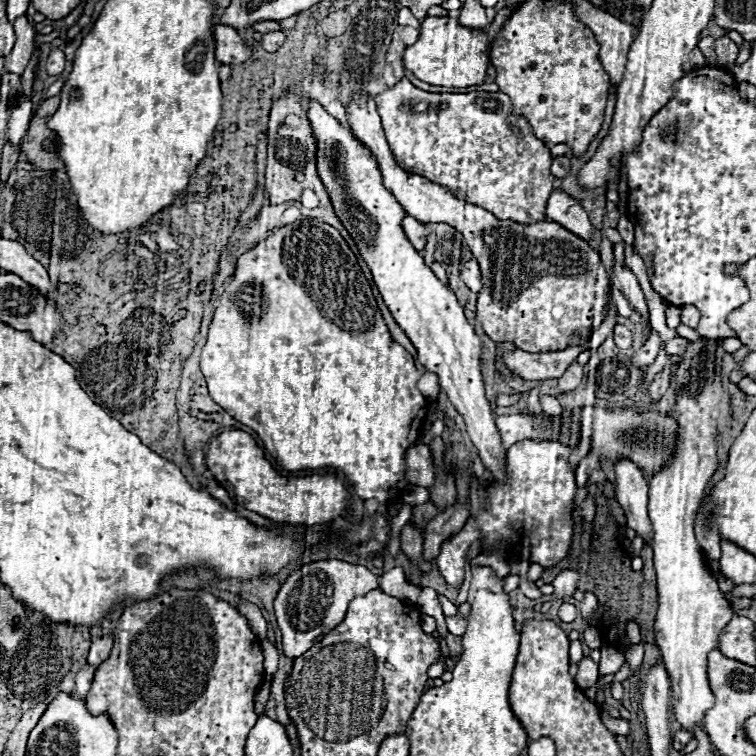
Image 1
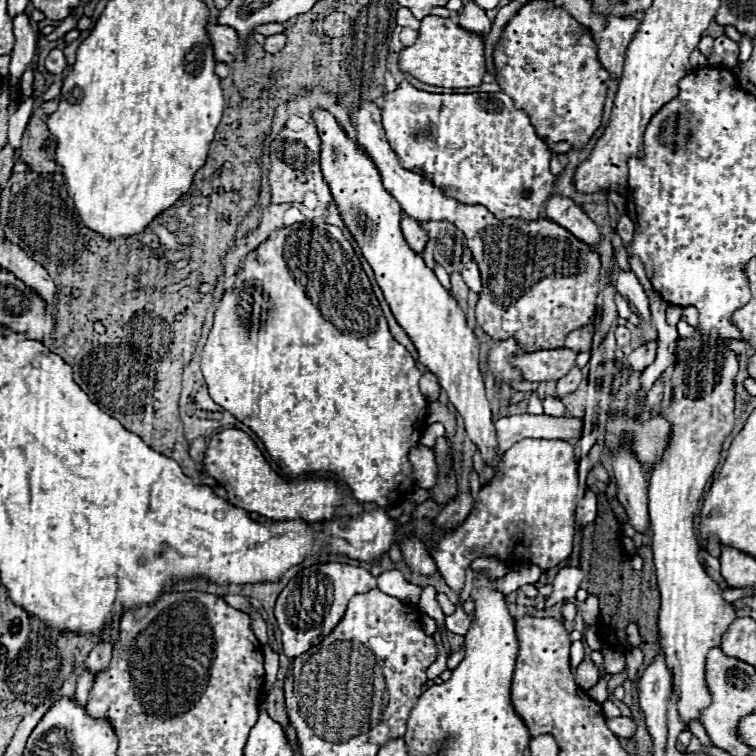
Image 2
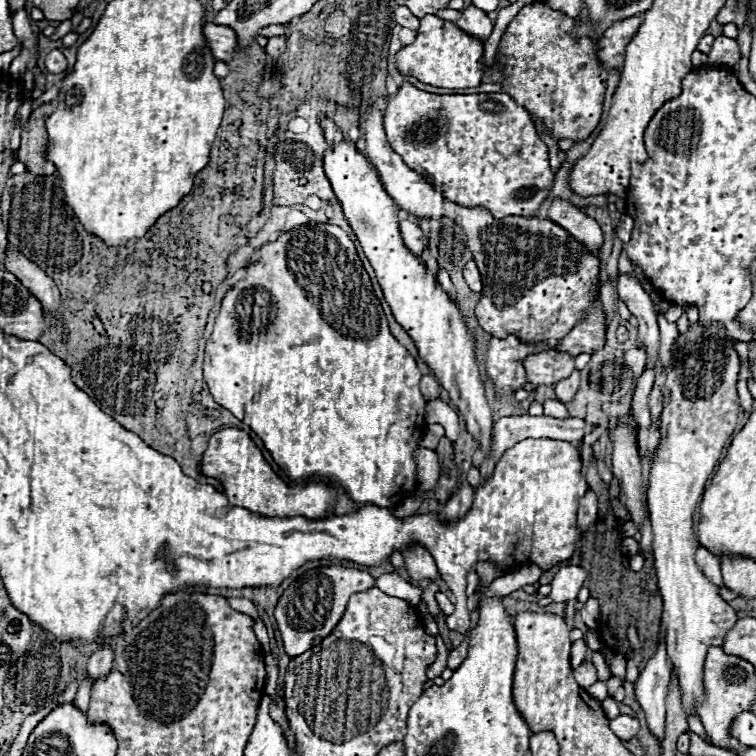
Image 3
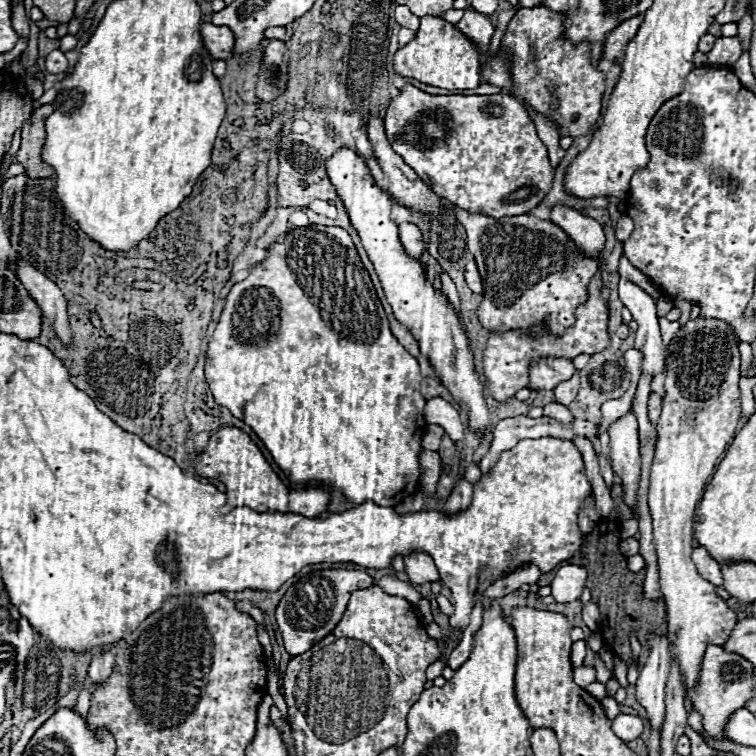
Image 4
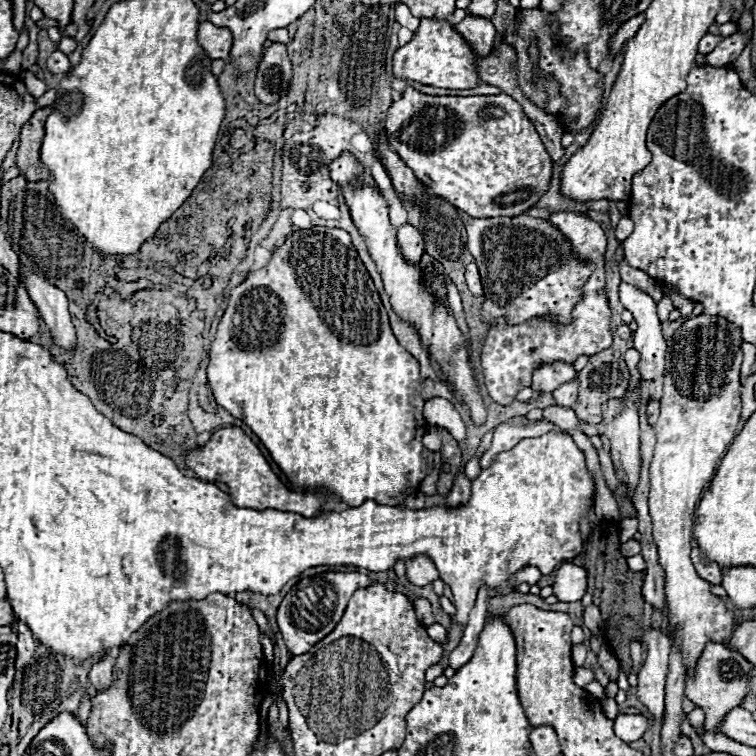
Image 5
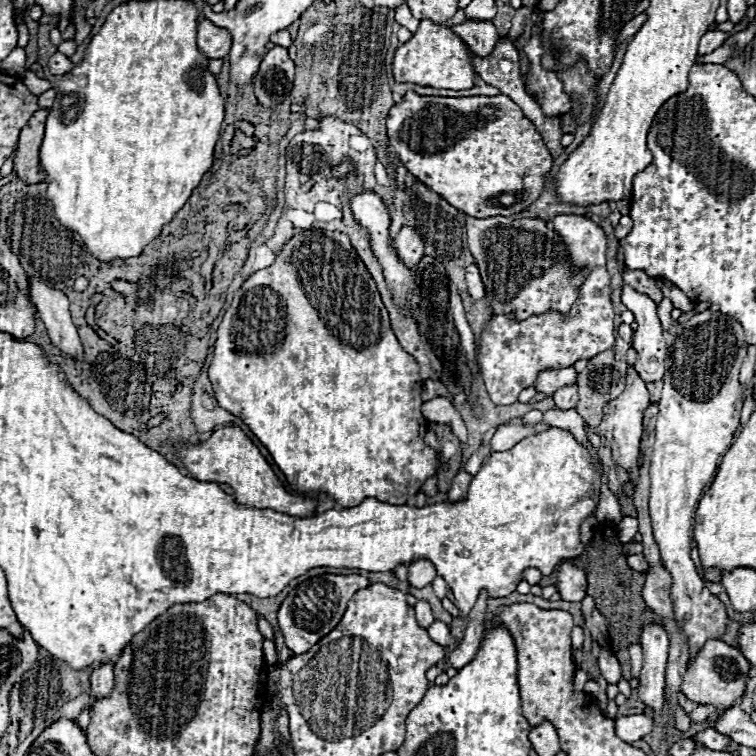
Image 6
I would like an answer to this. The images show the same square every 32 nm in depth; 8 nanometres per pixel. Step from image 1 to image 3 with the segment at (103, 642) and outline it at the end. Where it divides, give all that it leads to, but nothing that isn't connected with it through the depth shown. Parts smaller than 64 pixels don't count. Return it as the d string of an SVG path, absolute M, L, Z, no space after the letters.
M100 646L88 660L88 676L96 682L104 676L108 676L114 662L114 652L110 646Z

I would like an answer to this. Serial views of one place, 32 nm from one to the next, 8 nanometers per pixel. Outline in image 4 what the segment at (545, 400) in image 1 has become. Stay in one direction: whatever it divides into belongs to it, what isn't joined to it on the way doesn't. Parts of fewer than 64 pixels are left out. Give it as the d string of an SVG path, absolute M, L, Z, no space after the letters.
M552 402L552 404L544 406L544 416L548 416L548 418L556 420L556 422L558 422L558 424L562 424L562 426L570 426L570 424L572 424L572 420L574 420L572 412L570 412L566 406L556 404L556 402Z

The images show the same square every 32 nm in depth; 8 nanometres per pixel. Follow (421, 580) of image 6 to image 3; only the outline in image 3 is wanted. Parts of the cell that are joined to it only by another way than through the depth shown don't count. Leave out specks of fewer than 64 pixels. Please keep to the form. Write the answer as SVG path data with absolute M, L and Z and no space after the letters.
M420 546L408 548L404 552L404 564L406 564L406 570L408 570L410 578L416 580L416 582L420 582L420 580L436 580L438 578L434 558L430 556L430 552L426 552Z

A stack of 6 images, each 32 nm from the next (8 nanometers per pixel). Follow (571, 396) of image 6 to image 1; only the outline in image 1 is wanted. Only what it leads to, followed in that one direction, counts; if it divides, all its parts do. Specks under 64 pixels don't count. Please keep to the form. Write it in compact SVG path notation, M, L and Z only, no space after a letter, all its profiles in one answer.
M576 362L566 370L564 376L558 378L558 388L560 388L560 394L564 392L572 392L582 380L582 366L578 366Z

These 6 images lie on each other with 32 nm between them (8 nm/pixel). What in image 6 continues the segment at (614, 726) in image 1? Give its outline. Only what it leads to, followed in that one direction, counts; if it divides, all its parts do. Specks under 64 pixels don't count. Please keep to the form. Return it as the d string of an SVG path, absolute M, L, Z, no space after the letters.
M634 714L634 716L620 716L616 718L616 734L620 740L636 742L650 734L656 726L656 720L648 714Z

